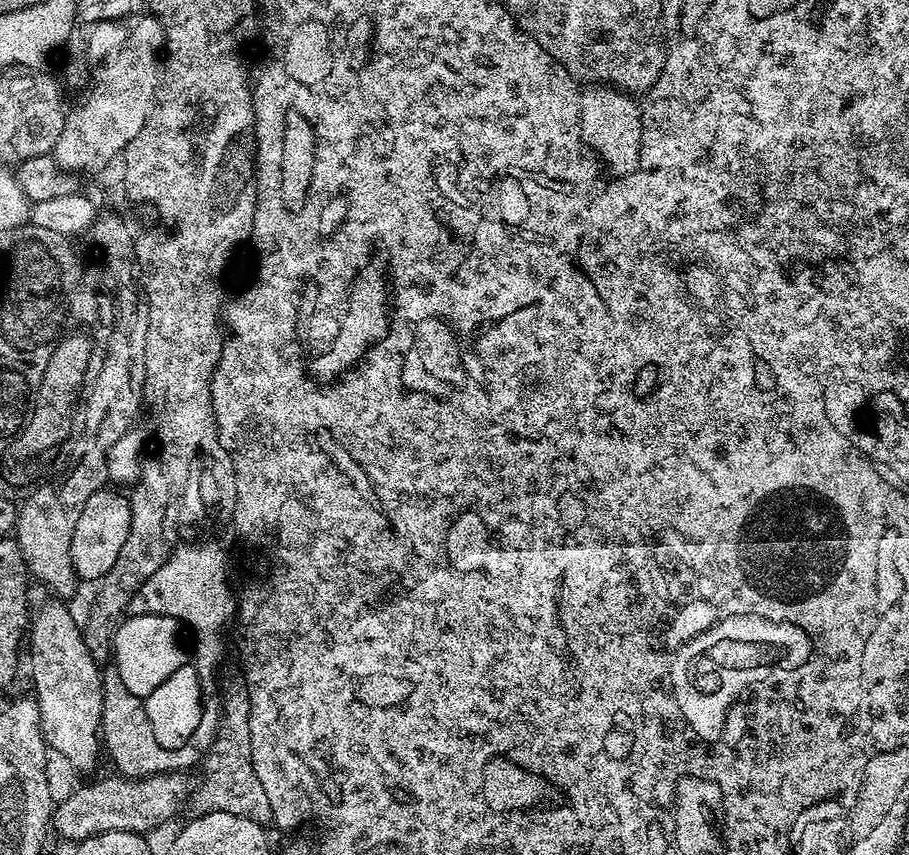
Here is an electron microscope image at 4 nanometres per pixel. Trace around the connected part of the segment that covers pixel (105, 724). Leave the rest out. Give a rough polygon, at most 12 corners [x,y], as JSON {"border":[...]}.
{"border":[[103,669],[102,748],[123,777],[176,774],[216,741],[210,698],[191,741],[163,749],[142,700]]}

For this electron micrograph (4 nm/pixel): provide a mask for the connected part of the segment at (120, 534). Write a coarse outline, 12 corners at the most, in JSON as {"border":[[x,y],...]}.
{"border":[[101,490],[78,514],[70,558],[99,581],[130,534],[128,496]]}

